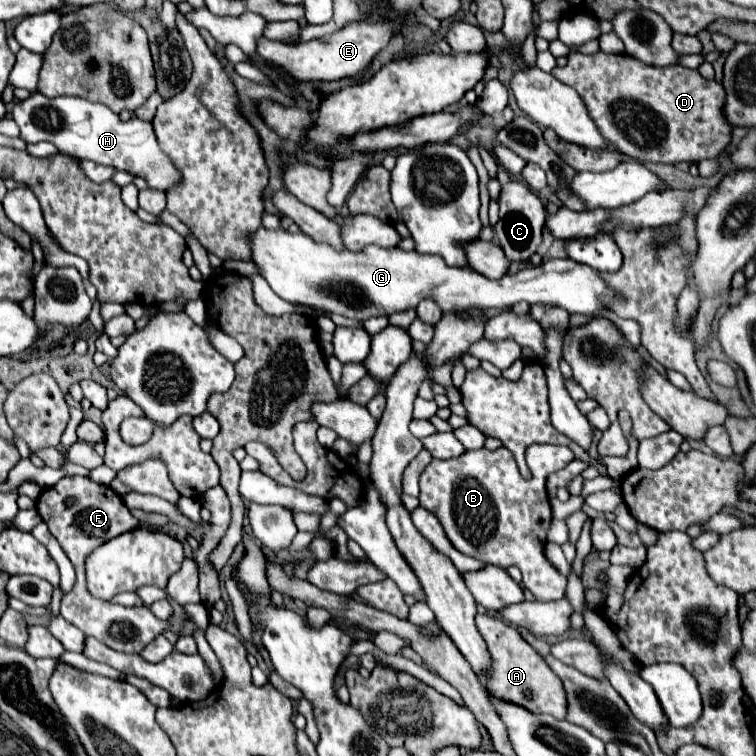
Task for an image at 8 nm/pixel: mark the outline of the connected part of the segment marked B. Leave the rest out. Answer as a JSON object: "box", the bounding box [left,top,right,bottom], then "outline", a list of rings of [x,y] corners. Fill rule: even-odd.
{"box":[420,444,574,600],"outline":[[[532,444],[526,448],[532,482],[526,482],[508,448],[466,450],[458,458],[432,460],[420,476],[420,506],[438,516],[448,540],[464,554],[500,568],[518,566],[524,586],[536,600],[558,600],[564,596],[566,578],[544,554],[552,508],[546,492],[546,478],[574,460],[568,446]],[[500,556],[500,558],[484,558]]]}

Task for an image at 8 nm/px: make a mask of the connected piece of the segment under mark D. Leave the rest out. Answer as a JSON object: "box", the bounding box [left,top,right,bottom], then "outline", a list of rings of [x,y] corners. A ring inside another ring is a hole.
{"box":[552,52,732,162],"outline":[[[570,52],[568,64],[564,68],[554,68],[552,76],[560,82],[572,86],[586,102],[586,108],[600,128],[600,132],[622,152],[638,160],[648,162],[700,162],[704,158],[716,158],[730,142],[732,128],[724,124],[724,88],[716,80],[706,80],[698,70],[672,64],[672,68],[652,68],[628,54],[580,54]]]}

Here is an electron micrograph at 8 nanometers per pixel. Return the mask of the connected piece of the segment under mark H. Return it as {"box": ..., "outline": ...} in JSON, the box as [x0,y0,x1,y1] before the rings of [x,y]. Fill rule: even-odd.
{"box":[12,92,180,192],"outline":[[[36,92],[26,100],[14,104],[12,118],[18,124],[20,138],[24,142],[48,140],[64,154],[72,154],[80,160],[94,160],[98,164],[110,164],[118,170],[130,170],[136,176],[144,176],[150,188],[160,188],[164,192],[180,180],[180,174],[170,158],[158,148],[152,124],[140,120],[138,116],[122,122],[118,114],[114,114],[104,104],[90,102],[78,96],[46,98]]]}

